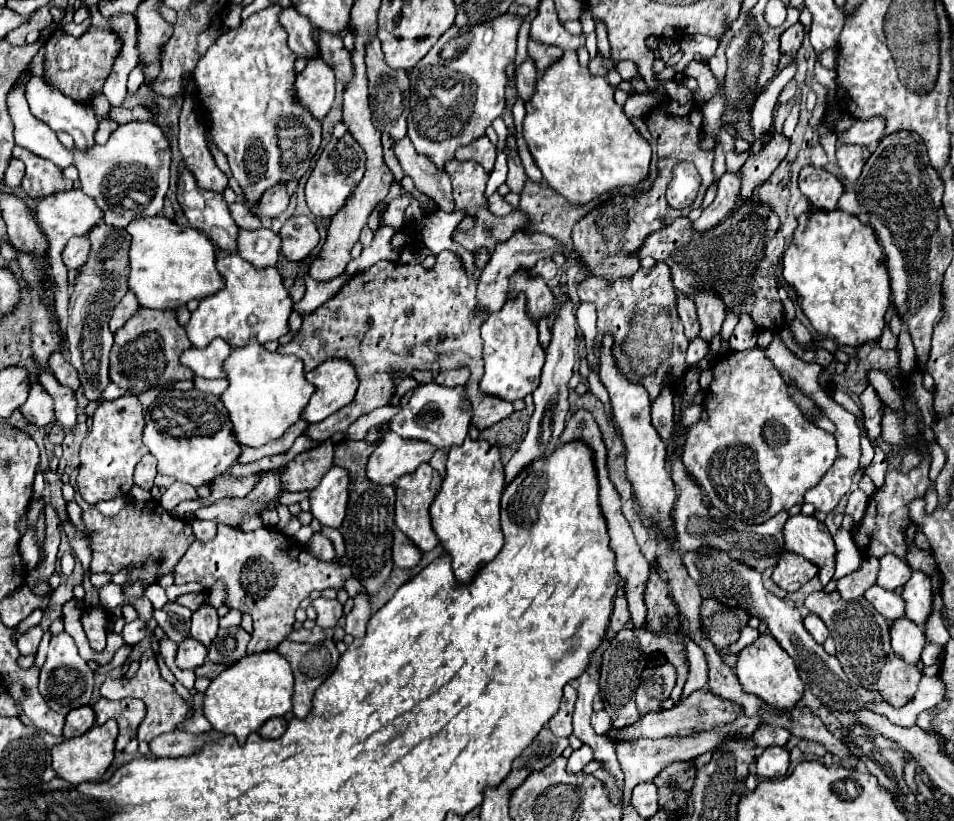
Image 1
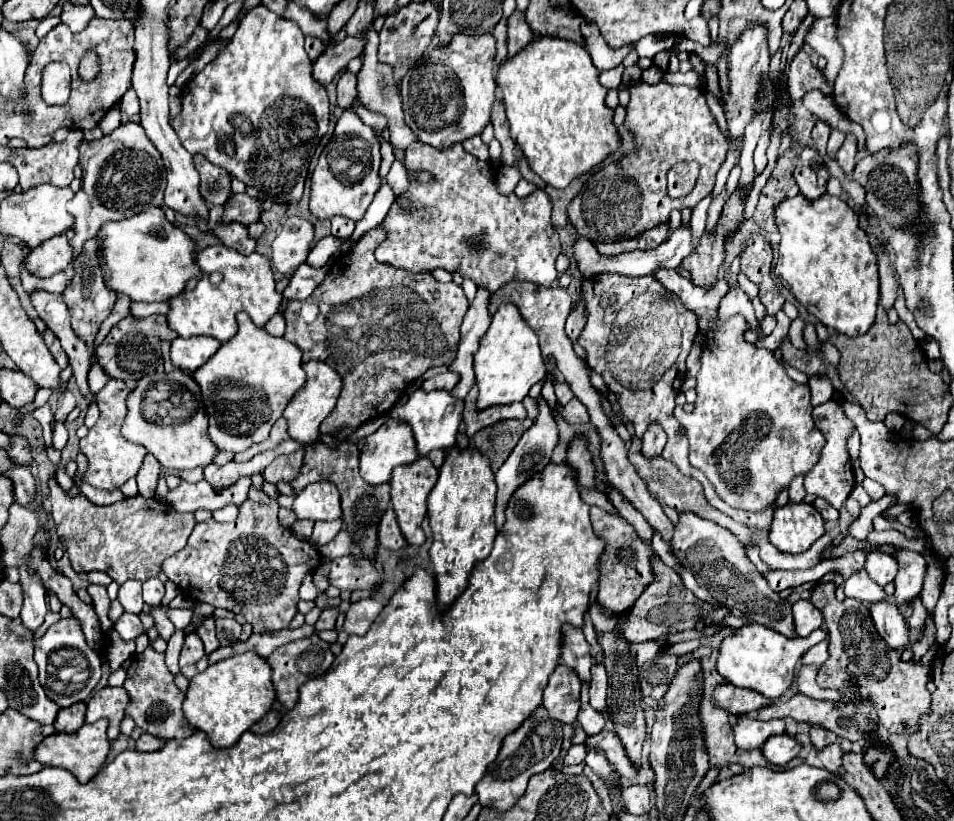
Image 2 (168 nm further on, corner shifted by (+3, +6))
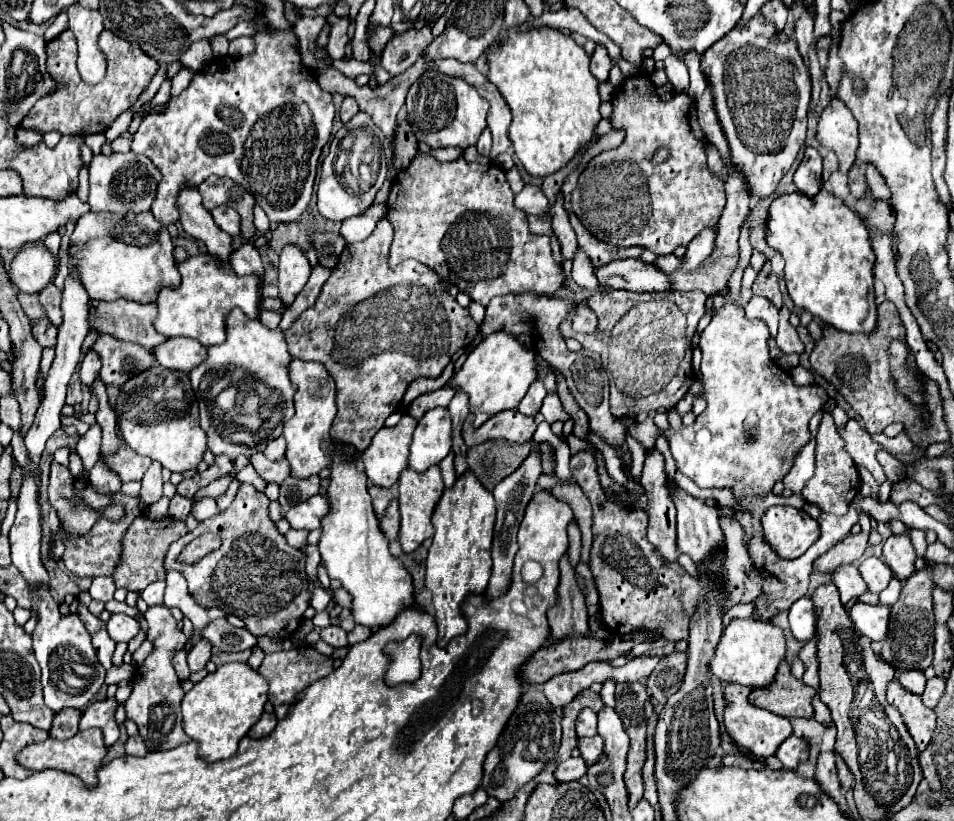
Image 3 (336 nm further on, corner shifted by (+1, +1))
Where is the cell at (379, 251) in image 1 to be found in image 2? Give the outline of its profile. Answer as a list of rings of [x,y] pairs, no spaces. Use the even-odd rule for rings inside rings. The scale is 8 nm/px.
[[[420,141],[412,143],[406,149],[404,169],[408,173],[410,187],[396,195],[384,223],[380,225],[388,231],[388,239],[376,251],[376,259],[380,263],[390,263],[392,267],[400,267],[412,273],[420,273],[424,269],[444,269],[450,273],[458,271],[464,279],[472,279],[480,289],[490,293],[514,279],[550,287],[558,277],[554,261],[562,253],[562,247],[560,237],[550,223],[550,197],[542,189],[536,189],[524,199],[516,197],[514,193],[502,195],[496,189],[496,171],[492,163],[474,159],[474,155],[464,151],[462,143],[454,143],[454,147],[448,147],[446,151],[438,151]],[[416,171],[430,173],[432,181],[418,183],[414,177]]]

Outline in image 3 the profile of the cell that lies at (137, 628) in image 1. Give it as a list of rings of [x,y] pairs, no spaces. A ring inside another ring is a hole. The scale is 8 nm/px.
[[[112,614],[106,628],[108,628],[108,634],[114,642],[130,642],[140,632],[138,620],[130,618],[126,614]]]

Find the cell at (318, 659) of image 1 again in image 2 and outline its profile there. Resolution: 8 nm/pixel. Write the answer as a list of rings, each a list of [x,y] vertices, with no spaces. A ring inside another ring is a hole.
[[[314,633],[312,637],[298,639],[298,641],[292,641],[292,643],[286,643],[282,647],[278,647],[272,655],[266,657],[266,661],[272,667],[272,683],[274,683],[274,689],[276,689],[276,699],[288,711],[288,709],[292,709],[296,705],[300,685],[310,681],[310,679],[314,679],[316,675],[322,675],[324,671],[328,671],[328,667],[334,661],[334,655],[330,651],[330,643],[322,641]]]

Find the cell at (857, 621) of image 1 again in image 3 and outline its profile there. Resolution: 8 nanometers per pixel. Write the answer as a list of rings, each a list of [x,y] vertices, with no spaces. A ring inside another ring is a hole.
[[[894,678],[888,684],[886,698],[888,698],[888,704],[896,706],[898,712],[902,714],[904,724],[916,742],[916,748],[924,750],[932,738],[934,728],[936,728],[934,710],[922,704],[922,696],[912,694],[906,688],[902,688],[902,684],[898,684],[898,678]]]

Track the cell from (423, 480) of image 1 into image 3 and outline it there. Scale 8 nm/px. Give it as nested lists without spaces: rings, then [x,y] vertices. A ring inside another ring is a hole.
[[[438,466],[428,468],[428,472],[414,472],[412,468],[406,468],[400,474],[400,478],[398,478],[398,502],[400,502],[402,522],[400,522],[398,542],[402,544],[404,552],[414,552],[416,548],[422,546],[422,542],[426,538],[430,538],[434,534],[434,528],[430,524],[430,516],[432,516],[436,502],[442,496],[442,490],[444,490],[444,482],[442,482]]]

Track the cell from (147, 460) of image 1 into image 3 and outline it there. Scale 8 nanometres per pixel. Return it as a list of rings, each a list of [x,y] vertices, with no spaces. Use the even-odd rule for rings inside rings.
[[[152,462],[152,466],[148,468],[148,472],[142,478],[142,492],[140,498],[146,504],[154,504],[162,498],[162,466]]]

